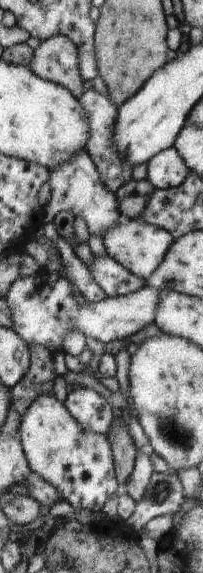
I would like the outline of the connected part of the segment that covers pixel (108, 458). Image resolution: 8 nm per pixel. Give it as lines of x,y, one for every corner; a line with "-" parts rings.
38,395
22,417
21,445
32,473
62,494
75,509
100,512
104,502
117,493
113,442
103,432
92,432
70,416
63,402
52,395

